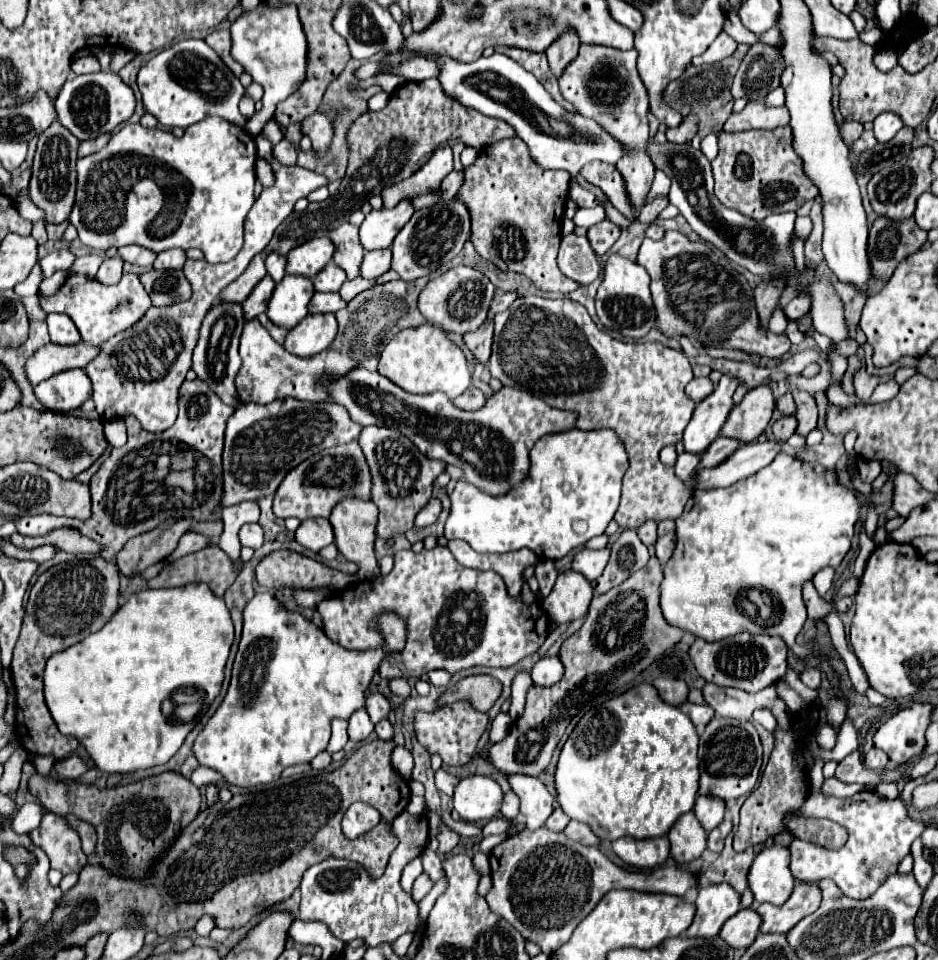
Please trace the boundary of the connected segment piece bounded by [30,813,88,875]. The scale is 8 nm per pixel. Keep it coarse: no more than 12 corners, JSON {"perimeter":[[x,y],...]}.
{"perimeter":[[44,813],[30,833],[52,869],[80,873],[86,855],[64,817]]}

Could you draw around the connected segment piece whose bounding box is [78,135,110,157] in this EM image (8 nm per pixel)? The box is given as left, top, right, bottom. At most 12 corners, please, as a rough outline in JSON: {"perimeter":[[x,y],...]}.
{"perimeter":[[100,135],[78,145],[78,157],[100,151],[110,135]]}

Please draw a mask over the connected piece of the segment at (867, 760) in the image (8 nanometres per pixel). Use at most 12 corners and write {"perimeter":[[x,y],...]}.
{"perimeter":[[876,747],[864,755],[868,769],[884,769],[888,755]]}

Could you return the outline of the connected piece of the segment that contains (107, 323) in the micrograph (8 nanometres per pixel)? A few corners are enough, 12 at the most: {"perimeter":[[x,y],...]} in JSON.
{"perimeter":[[136,273],[118,285],[68,275],[48,313],[68,315],[94,347],[152,303]]}

